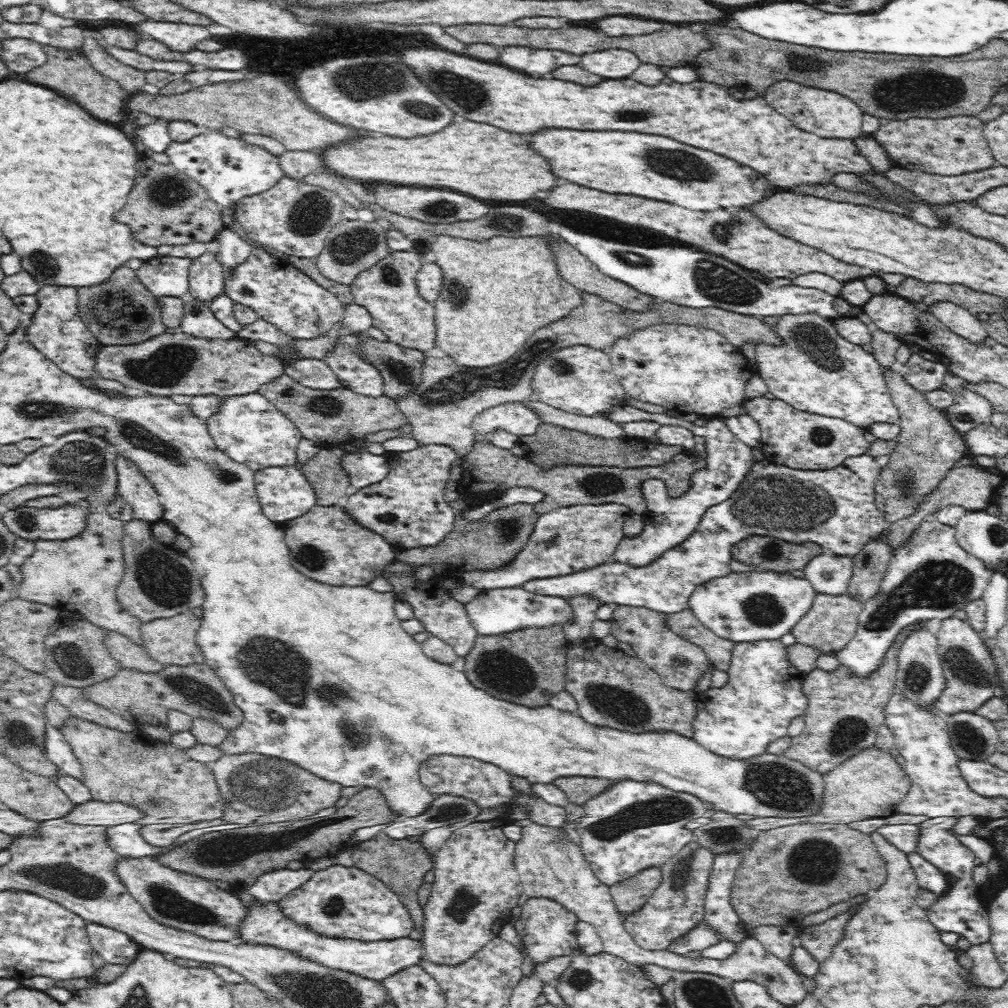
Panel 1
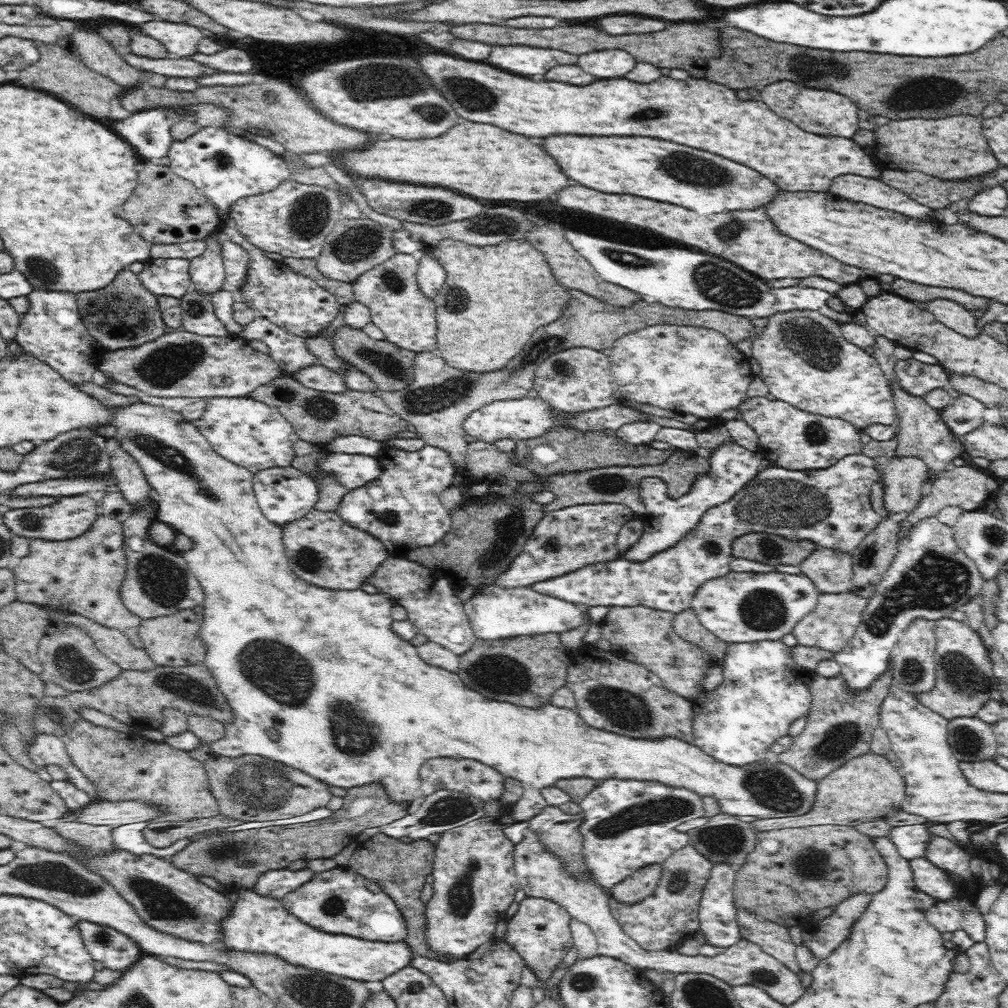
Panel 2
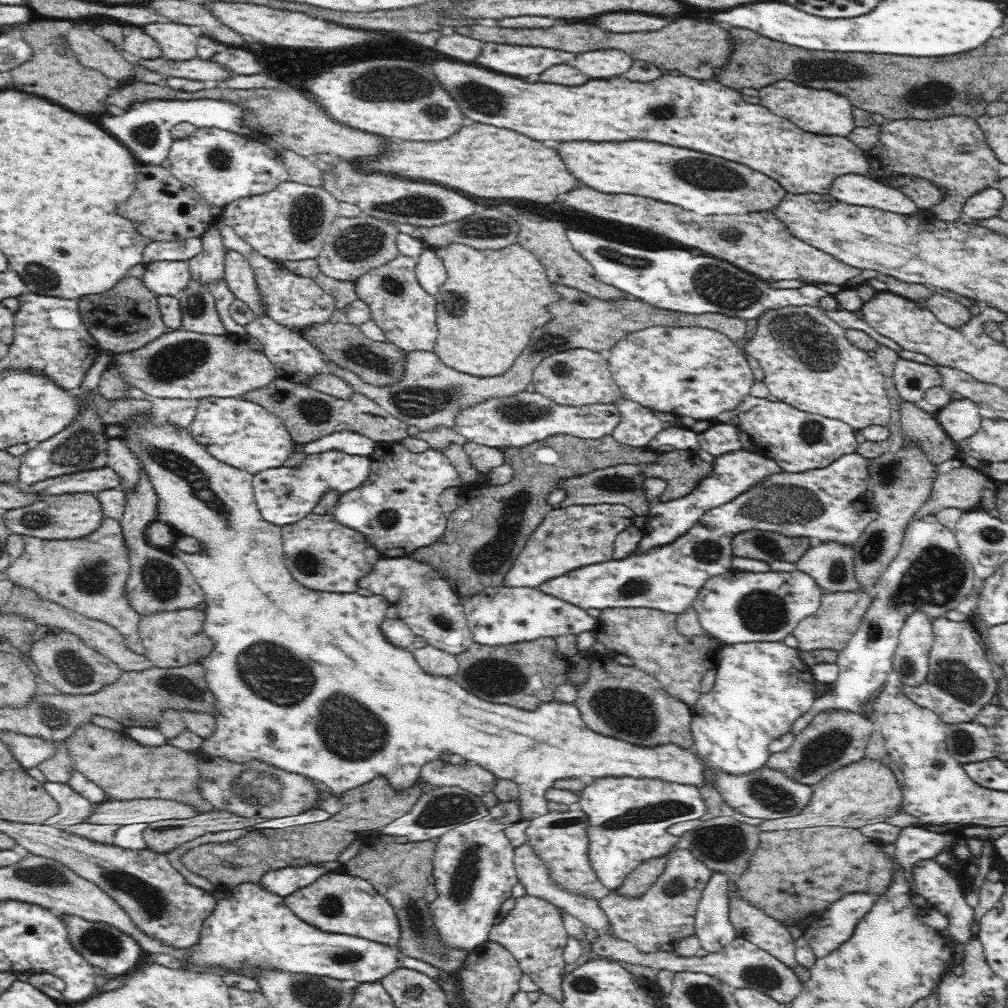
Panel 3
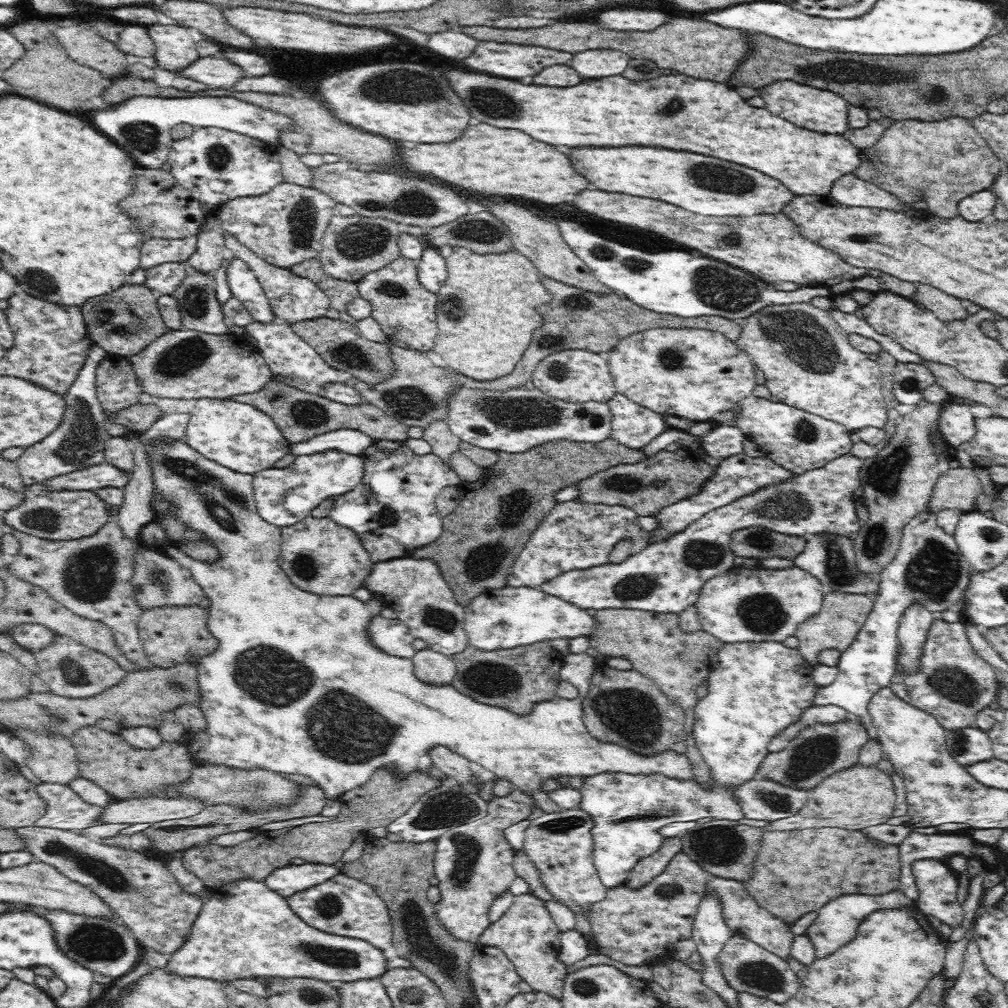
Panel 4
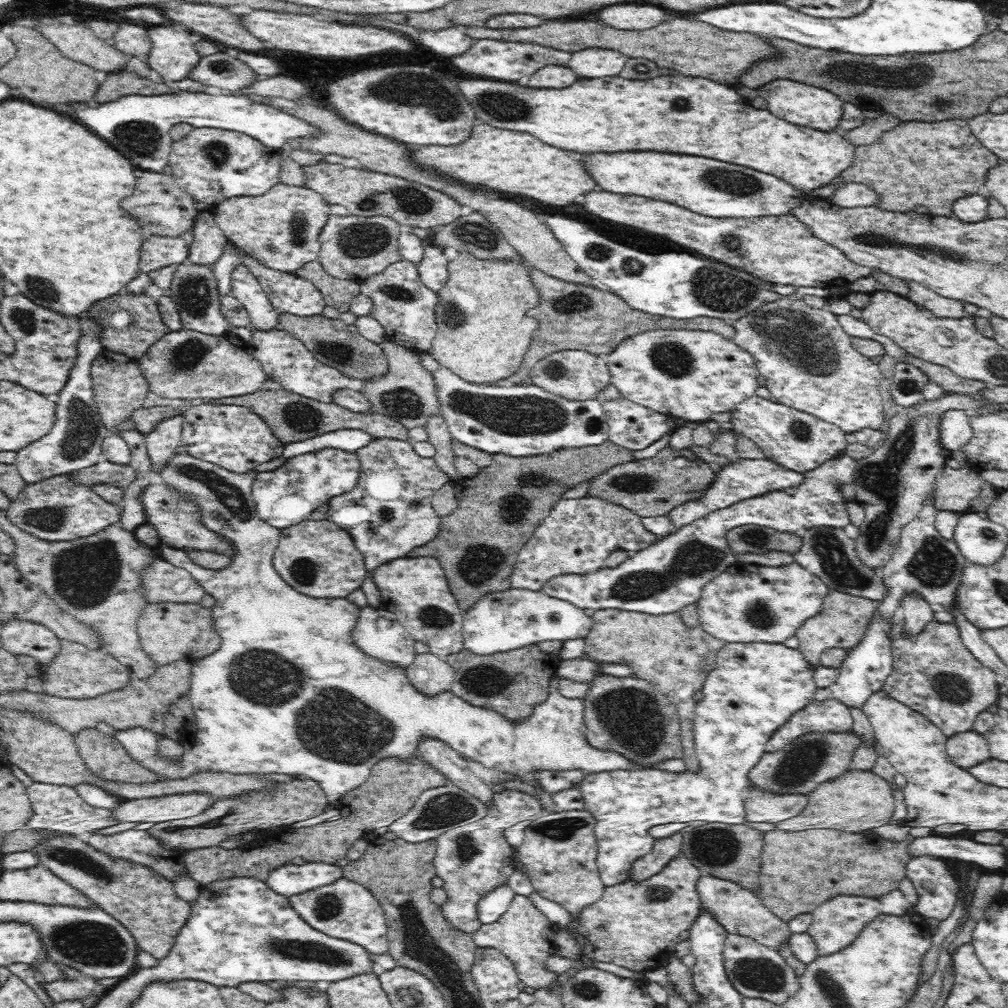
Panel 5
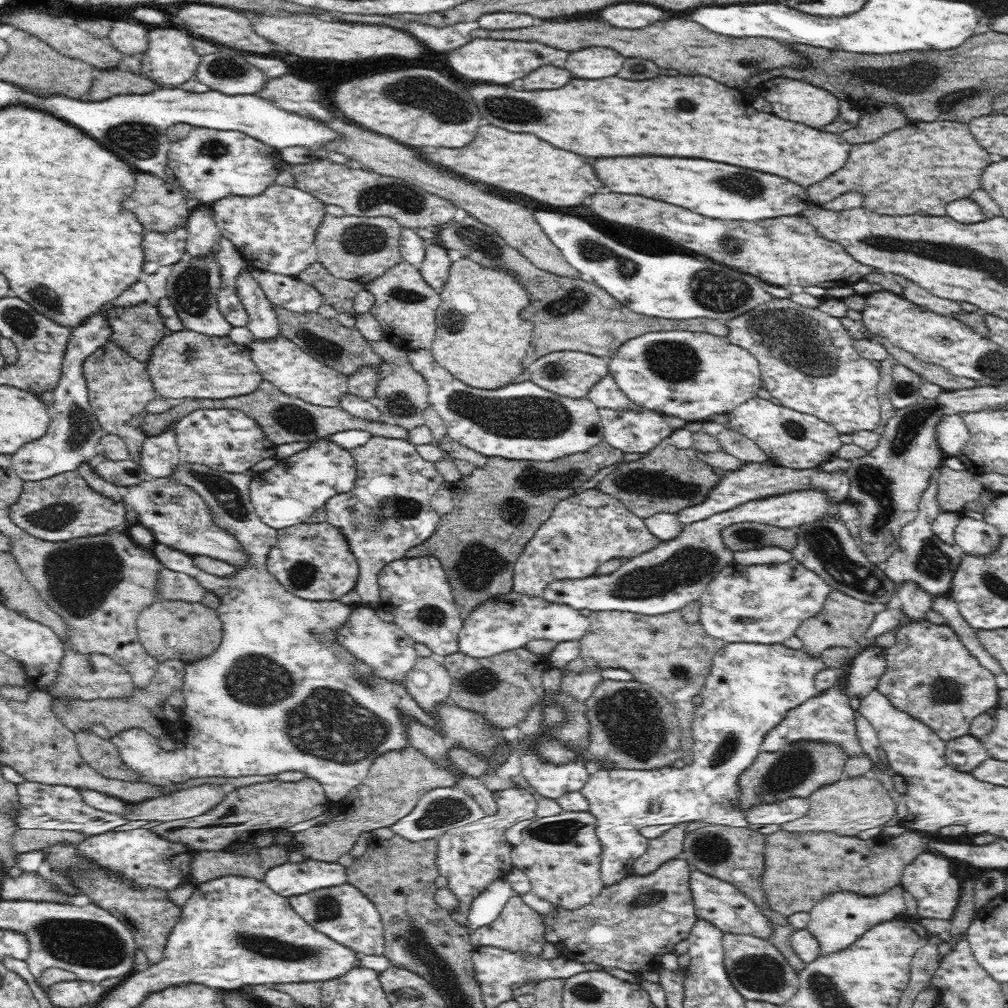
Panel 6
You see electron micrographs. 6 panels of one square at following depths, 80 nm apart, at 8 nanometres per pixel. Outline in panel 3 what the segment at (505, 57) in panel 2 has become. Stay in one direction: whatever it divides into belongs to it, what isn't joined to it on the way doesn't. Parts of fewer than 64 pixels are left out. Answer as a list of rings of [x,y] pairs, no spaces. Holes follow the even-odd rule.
[[[484,44],[484,50],[476,62],[480,66],[486,66],[502,74],[514,74],[526,78],[530,74],[542,74],[546,68],[554,64],[572,64],[574,58],[576,54],[552,48]]]

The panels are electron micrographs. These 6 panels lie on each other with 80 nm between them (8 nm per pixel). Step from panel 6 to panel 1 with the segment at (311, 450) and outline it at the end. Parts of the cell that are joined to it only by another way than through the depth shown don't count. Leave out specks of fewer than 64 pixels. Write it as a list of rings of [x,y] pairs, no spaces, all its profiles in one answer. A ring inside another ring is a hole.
[[[367,451],[343,456],[341,466],[347,472],[349,483],[355,490],[376,484],[388,474],[388,464],[384,455],[372,455]],[[293,465],[255,471],[255,489],[263,513],[271,522],[279,525],[303,516],[317,504],[317,496],[307,476]]]

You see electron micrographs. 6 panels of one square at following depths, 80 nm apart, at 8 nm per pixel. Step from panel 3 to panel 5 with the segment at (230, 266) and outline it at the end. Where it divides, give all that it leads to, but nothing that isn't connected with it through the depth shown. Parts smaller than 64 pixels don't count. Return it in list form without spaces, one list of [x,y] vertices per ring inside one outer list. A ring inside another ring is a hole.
[[[243,264],[230,272],[231,295],[238,299],[250,318],[250,328],[272,330],[279,326],[279,314],[263,291],[258,279]]]

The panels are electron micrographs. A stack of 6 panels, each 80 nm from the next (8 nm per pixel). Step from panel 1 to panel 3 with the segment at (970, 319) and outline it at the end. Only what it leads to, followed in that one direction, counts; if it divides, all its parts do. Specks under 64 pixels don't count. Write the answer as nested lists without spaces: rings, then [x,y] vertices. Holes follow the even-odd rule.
[[[942,293],[933,294],[922,301],[921,306],[932,312],[940,322],[952,328],[962,328],[973,318],[962,303]]]

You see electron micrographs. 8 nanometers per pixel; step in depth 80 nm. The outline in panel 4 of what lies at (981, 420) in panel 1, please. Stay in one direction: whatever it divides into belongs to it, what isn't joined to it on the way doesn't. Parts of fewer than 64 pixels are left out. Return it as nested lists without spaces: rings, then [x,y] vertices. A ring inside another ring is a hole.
[[[948,402],[940,412],[936,428],[953,450],[976,434],[976,417],[972,415],[970,407],[966,402]]]

